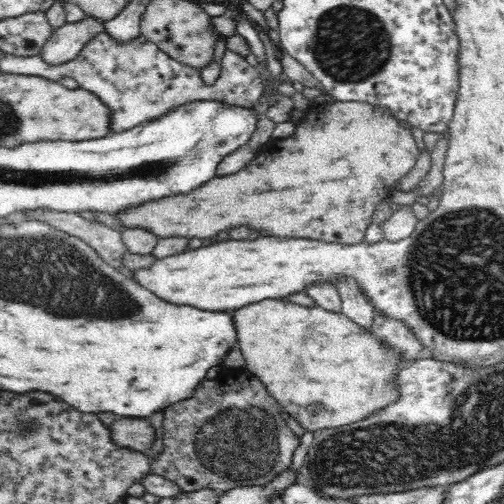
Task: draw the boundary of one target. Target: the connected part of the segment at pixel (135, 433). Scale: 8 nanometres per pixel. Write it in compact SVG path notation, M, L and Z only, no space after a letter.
M119 416L116 422L108 427L111 430L111 439L114 444L147 454L156 438L156 429L150 424L148 417Z

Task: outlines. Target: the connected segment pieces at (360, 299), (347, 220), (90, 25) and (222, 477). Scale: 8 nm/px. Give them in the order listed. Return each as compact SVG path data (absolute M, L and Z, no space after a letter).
M354 279L338 283L337 291L341 298L341 312L364 331L370 331L377 312L374 310L374 305L368 303L368 297L358 289Z
M339 102L329 108L320 109L320 107L312 106L305 111L306 116L302 123L297 125L296 131L285 139L270 139L266 146L262 147L256 156L240 171L228 176L216 175L216 180L203 184L202 188L194 190L190 196L172 196L172 198L162 198L162 200L154 200L150 204L142 204L142 208L134 208L134 210L126 210L120 212L116 218L122 222L122 225L128 228L147 228L159 238L168 237L186 237L192 238L209 238L216 236L220 232L226 232L230 228L248 227L262 232L267 237L282 237L282 238L303 238L324 241L334 244L358 244L364 241L366 229L373 224L373 214L377 204L382 204L382 201L389 201L391 193L398 188L398 180L402 176L406 176L414 168L416 160L420 155L420 150L416 146L416 140L410 133L410 129L400 127L399 121L387 112L384 108L374 108L370 104L362 102Z
M86 16L84 20L75 23L66 23L58 27L51 35L39 53L40 59L46 65L56 66L74 60L86 40L90 36L104 32L103 22L92 16Z
M228 367L222 368L218 378L206 378L198 384L190 398L174 402L164 409L164 450L157 461L151 460L151 469L188 493L212 487L226 492L236 487L267 485L274 477L291 468L294 453L301 442L301 436L288 427L283 413L287 414L254 374L244 370L228 372Z

